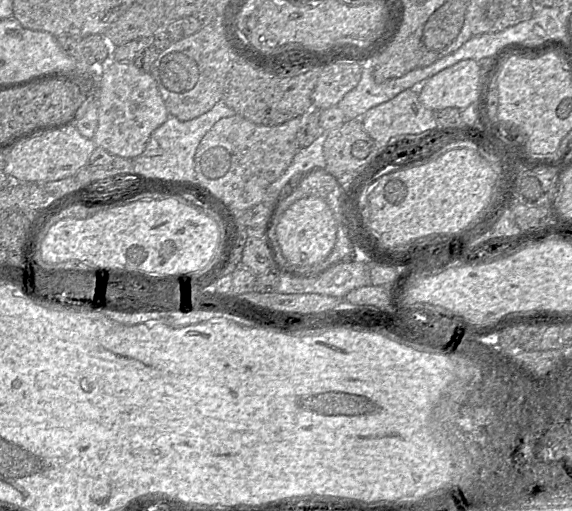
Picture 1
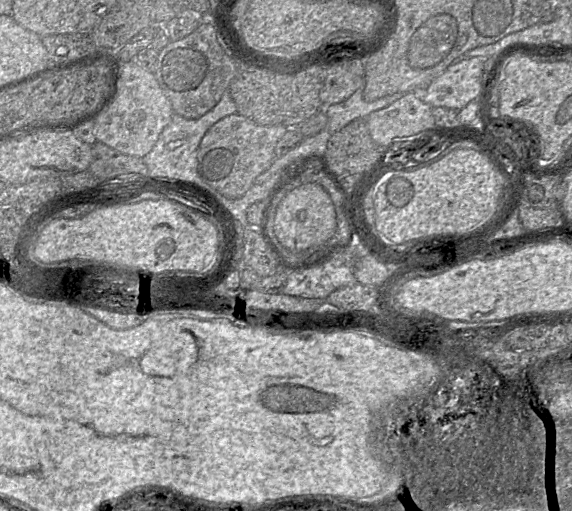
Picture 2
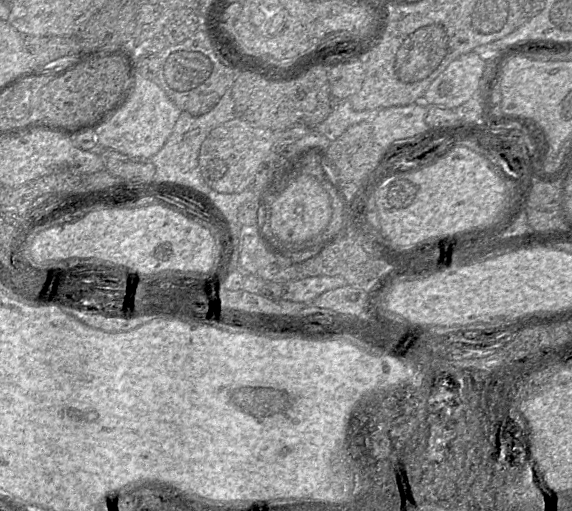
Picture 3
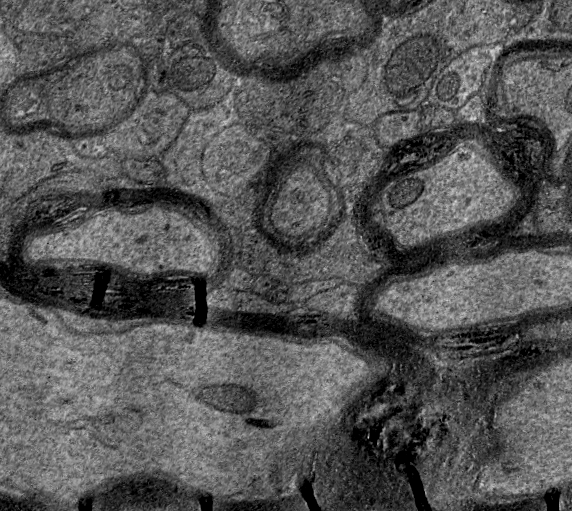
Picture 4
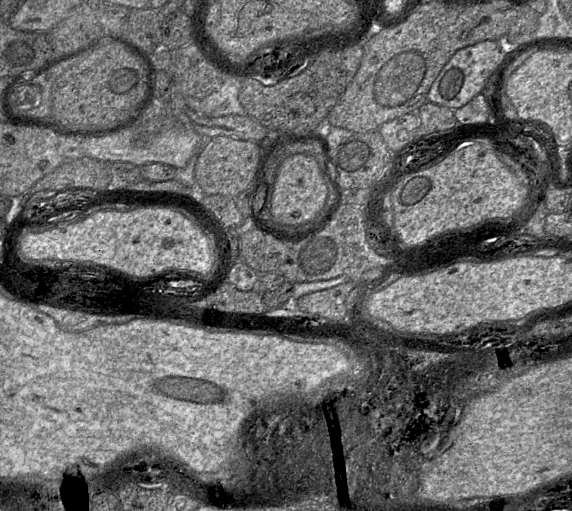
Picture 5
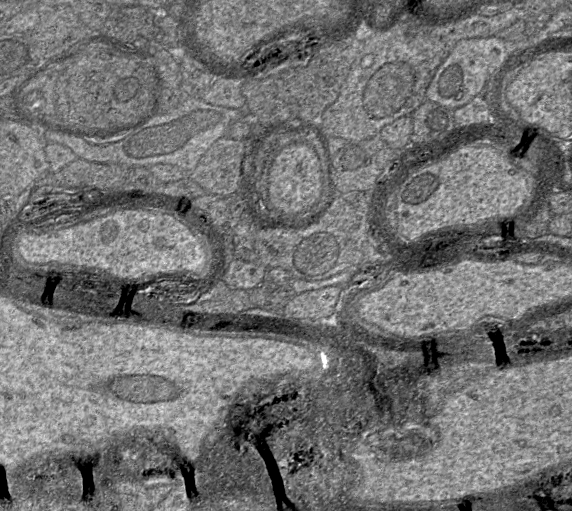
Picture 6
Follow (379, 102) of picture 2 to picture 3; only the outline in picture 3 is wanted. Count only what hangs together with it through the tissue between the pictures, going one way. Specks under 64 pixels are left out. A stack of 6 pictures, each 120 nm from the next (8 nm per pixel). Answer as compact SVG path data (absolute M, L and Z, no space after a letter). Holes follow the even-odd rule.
M349 100L335 102L332 112L314 130L331 142L337 139L348 127L362 121L370 121L377 111L355 111Z

